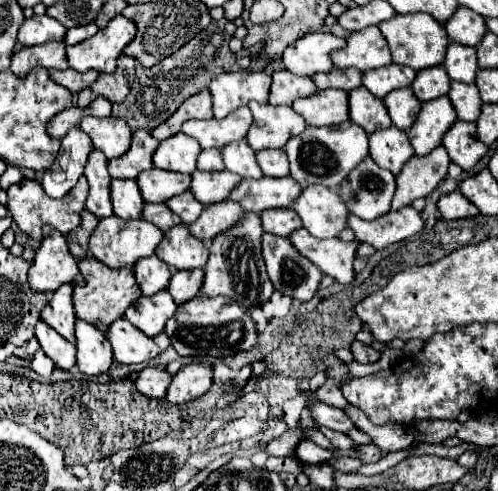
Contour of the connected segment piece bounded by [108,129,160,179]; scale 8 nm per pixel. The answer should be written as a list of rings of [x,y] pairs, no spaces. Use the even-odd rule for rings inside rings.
[[[138,129],[132,135],[132,145],[130,149],[108,161],[108,171],[114,179],[136,179],[140,171],[146,171],[152,167],[152,153],[156,151],[160,141],[152,137],[150,131]]]

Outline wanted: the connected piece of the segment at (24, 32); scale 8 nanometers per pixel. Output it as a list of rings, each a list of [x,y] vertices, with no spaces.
[[[32,15],[20,25],[18,43],[24,47],[30,47],[30,45],[46,43],[46,41],[56,41],[56,39],[62,41],[64,33],[66,33],[66,29],[60,23],[56,23],[52,17]]]

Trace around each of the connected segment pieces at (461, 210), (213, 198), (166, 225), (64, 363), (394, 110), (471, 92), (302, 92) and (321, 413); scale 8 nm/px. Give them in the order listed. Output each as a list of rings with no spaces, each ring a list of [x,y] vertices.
[[[460,191],[442,195],[438,199],[438,211],[440,211],[442,219],[462,219],[462,217],[474,217],[480,213],[476,209],[476,205],[472,205],[468,199],[464,199],[464,195]]]
[[[194,171],[192,173],[192,183],[190,183],[190,191],[192,195],[204,203],[216,203],[216,201],[224,201],[228,199],[230,191],[238,185],[240,177],[236,177],[236,173],[232,171]]]
[[[144,203],[142,217],[146,221],[154,223],[162,231],[168,231],[168,229],[172,229],[172,225],[182,223],[180,217],[176,217],[176,213],[172,213],[164,203]]]
[[[40,321],[36,325],[36,339],[40,341],[42,351],[54,361],[58,369],[72,369],[76,363],[76,347],[56,333],[48,323]]]
[[[410,87],[396,89],[396,91],[388,93],[384,97],[384,105],[386,105],[388,113],[390,113],[392,125],[396,125],[402,131],[410,129],[410,125],[414,123],[418,111],[420,111],[420,101],[416,101]]]
[[[452,81],[448,97],[450,97],[460,121],[476,121],[476,117],[480,115],[480,107],[482,107],[482,99],[478,95],[476,85]]]
[[[286,69],[274,71],[272,75],[272,89],[270,89],[270,103],[272,105],[290,105],[298,97],[314,95],[318,89],[310,77],[294,75]]]
[[[314,401],[310,411],[312,411],[312,417],[316,419],[316,423],[322,427],[328,427],[328,429],[334,429],[340,433],[348,433],[350,429],[356,427],[344,409],[336,409],[336,407],[324,405],[320,401]]]

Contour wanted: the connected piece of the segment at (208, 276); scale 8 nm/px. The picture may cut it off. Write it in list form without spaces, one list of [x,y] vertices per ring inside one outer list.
[[[248,211],[236,225],[216,235],[210,243],[210,259],[204,267],[204,283],[200,293],[208,297],[216,297],[216,295],[230,297],[246,309],[258,307],[264,301],[268,301],[274,287],[272,281],[268,279],[266,265],[262,259],[262,233],[264,229],[262,229],[260,215]]]

